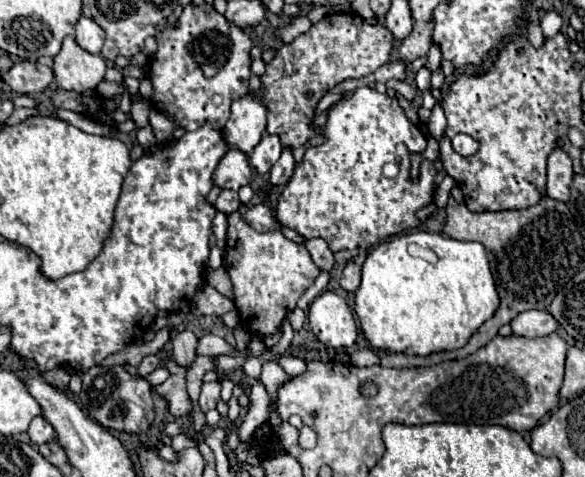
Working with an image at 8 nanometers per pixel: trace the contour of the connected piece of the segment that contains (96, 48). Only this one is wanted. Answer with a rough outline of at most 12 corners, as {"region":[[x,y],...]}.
{"region":[[91,18],[75,24],[75,40],[83,50],[99,54],[105,32]]}

